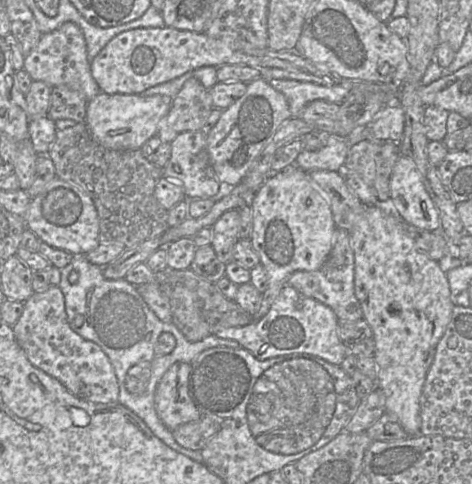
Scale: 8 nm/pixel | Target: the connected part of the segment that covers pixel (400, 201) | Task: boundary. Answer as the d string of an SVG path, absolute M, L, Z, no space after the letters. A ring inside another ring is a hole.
M400 156L390 178L390 198L382 208L396 214L419 229L440 230L440 216L425 188L423 177L411 157Z

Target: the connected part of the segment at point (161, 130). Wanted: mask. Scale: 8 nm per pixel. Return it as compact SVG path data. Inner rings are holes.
M194 78L187 80L172 99L171 109L159 123L156 134L167 143L181 133L201 131L215 109L210 89Z

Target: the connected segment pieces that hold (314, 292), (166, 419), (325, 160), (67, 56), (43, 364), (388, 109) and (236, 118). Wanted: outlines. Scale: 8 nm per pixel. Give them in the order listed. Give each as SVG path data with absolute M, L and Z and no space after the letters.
M343 228L337 229L331 252L322 267L315 271L295 271L288 278L287 285L331 308L339 321L364 320L361 304L355 295L354 270L355 258L350 233Z
M174 363L163 375L155 393L156 412L170 431L202 415L189 394L191 364Z
M330 135L324 147L317 151L304 149L296 158L294 165L305 171L326 170L340 172L348 151L347 139Z
M65 22L41 37L37 46L25 56L23 70L28 72L33 80L43 81L51 87L66 85L80 92L89 101L102 93L92 76L90 63L81 28L73 22Z
M58 286L34 292L12 326L14 337L32 365L56 378L78 398L94 403L118 402L120 385L108 356L94 342L79 335L69 324L65 297Z
M384 106L366 126L370 129L369 140L399 142L403 137L405 109L399 106Z
M263 79L248 82L245 94L222 110L215 125L207 132L207 150L219 182L228 184L231 187L241 183L250 167L270 143L282 123L290 118L289 104L282 93L275 90Z

